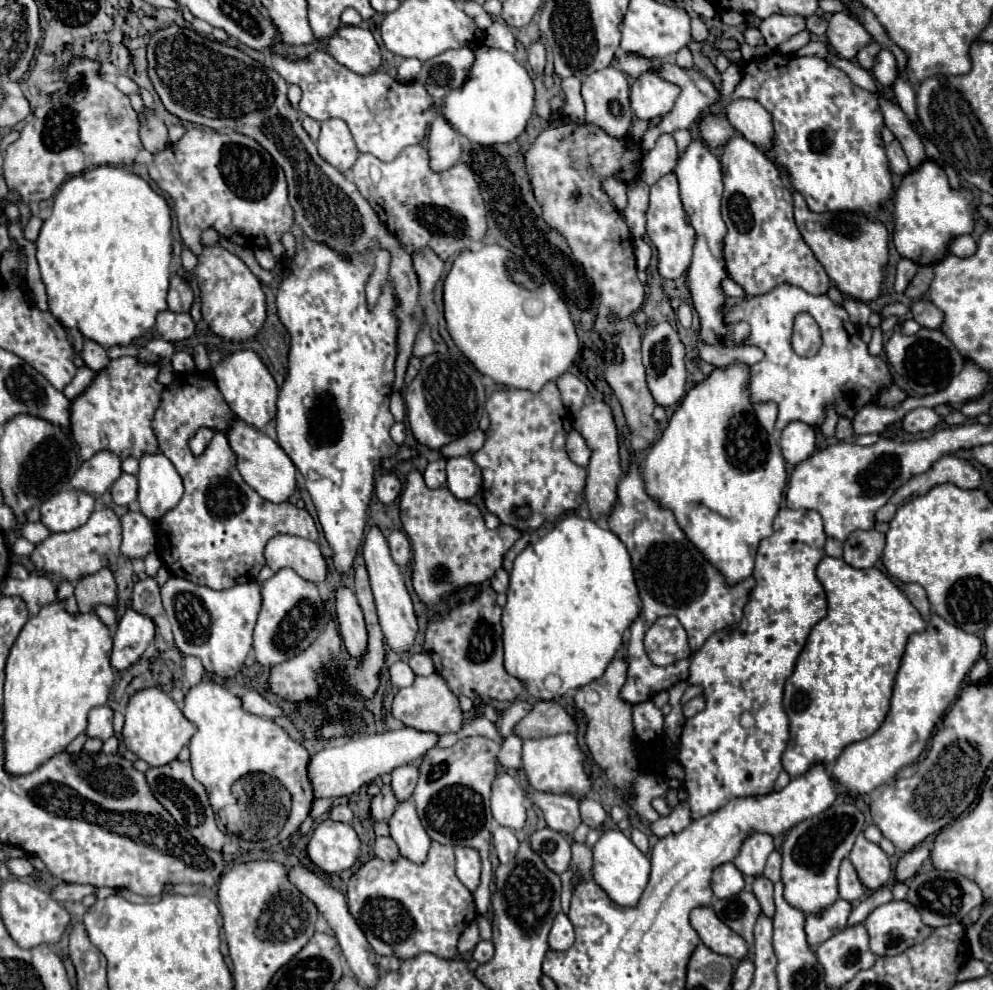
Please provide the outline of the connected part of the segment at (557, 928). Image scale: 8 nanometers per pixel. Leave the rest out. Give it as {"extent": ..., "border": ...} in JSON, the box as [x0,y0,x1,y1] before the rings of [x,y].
{"extent":[548,912,574,950],"border":[[[560,912],[554,918],[554,926],[550,930],[548,944],[552,950],[568,950],[574,944],[574,928],[564,912]]]}

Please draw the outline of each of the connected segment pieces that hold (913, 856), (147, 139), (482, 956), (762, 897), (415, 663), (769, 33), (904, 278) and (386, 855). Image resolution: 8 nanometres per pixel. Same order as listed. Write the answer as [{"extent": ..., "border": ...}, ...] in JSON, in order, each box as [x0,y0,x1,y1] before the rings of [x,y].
[{"extent":[896,846,930,880],"border":[[[916,846],[916,848],[912,848],[910,852],[906,852],[906,854],[898,860],[898,864],[896,864],[896,878],[898,878],[898,880],[908,880],[908,878],[912,878],[928,858],[930,858],[930,850],[928,850],[926,846]]]},{"extent":[138,108,168,154],"border":[[[142,108],[138,120],[140,120],[138,132],[140,132],[142,146],[152,154],[164,150],[168,146],[168,128],[162,122],[162,118],[152,108]]]},{"extent":[472,940,494,964],"border":[[[480,940],[472,952],[472,958],[478,962],[478,964],[486,964],[490,962],[494,956],[494,944],[488,942],[488,940]]]},{"extent":[752,876,774,918],"border":[[[756,876],[754,878],[754,884],[752,884],[752,890],[760,902],[760,908],[762,912],[772,918],[774,916],[774,900],[772,900],[772,882],[766,878],[766,876]]]},{"extent":[408,650,434,676],"border":[[[420,650],[420,652],[412,652],[408,656],[408,664],[410,668],[414,670],[414,674],[420,674],[420,676],[430,676],[434,672],[434,666],[432,666],[432,658],[428,652]]]},{"extent":[758,16,806,48],"border":[[[770,16],[762,20],[758,26],[770,48],[778,48],[782,42],[790,40],[804,28],[806,28],[806,18],[802,16]]]},{"extent":[894,258,918,294],"border":[[[902,258],[902,260],[898,262],[898,266],[896,266],[896,282],[894,282],[894,290],[896,290],[898,294],[904,294],[908,282],[910,282],[912,276],[916,274],[916,270],[918,270],[918,264],[914,264],[912,260]]]},{"extent":[374,836,400,862],"border":[[[376,836],[374,852],[376,852],[378,858],[382,858],[382,860],[386,860],[386,862],[398,860],[398,856],[400,856],[398,846],[396,846],[396,842],[394,842],[390,836]]]}]

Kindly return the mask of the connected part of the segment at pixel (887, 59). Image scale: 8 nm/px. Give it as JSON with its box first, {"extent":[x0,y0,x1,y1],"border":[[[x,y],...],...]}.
{"extent":[872,50,898,86],"border":[[[882,50],[878,54],[876,64],[872,68],[872,74],[882,86],[894,86],[894,82],[898,78],[898,68],[896,68],[896,58],[890,50]]]}

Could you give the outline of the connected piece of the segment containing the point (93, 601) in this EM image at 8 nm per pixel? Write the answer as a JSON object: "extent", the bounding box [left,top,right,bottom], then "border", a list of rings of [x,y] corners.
{"extent":[74,568,118,612],"border":[[[108,568],[100,570],[94,576],[82,578],[76,584],[74,596],[76,596],[80,612],[88,612],[98,604],[106,604],[110,608],[118,606],[118,588],[116,588],[114,576]]]}

